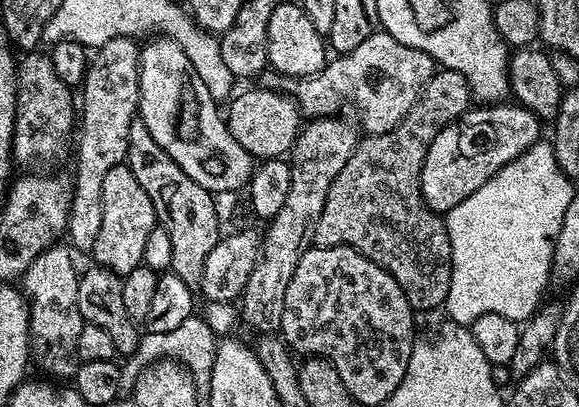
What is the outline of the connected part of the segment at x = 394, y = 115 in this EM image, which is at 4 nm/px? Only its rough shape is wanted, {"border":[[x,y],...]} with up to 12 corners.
{"border":[[383,31],[309,77],[265,71],[305,118],[394,131],[437,72]]}

